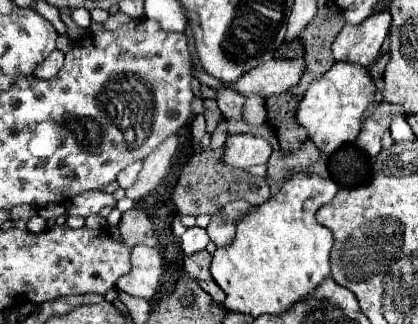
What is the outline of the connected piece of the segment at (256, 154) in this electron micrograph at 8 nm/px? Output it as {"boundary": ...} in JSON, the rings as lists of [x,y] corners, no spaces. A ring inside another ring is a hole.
{"boundary":[[[233,134],[227,138],[223,162],[237,168],[249,168],[255,164],[267,164],[271,152],[271,144],[261,136]]]}

